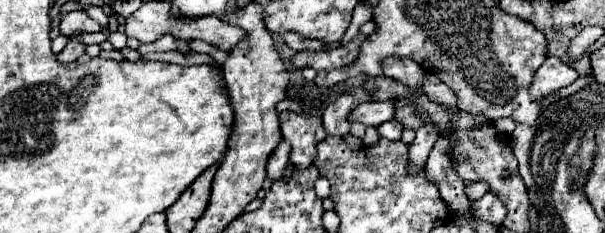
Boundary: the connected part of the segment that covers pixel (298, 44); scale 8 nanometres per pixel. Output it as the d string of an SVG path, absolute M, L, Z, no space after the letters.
M295 32L283 34L283 40L285 40L285 44L287 44L289 48L293 48L295 52L299 52L299 50L313 50L313 52L325 50L325 44L323 44L321 40L307 40L307 38L303 38L303 36L295 34Z

